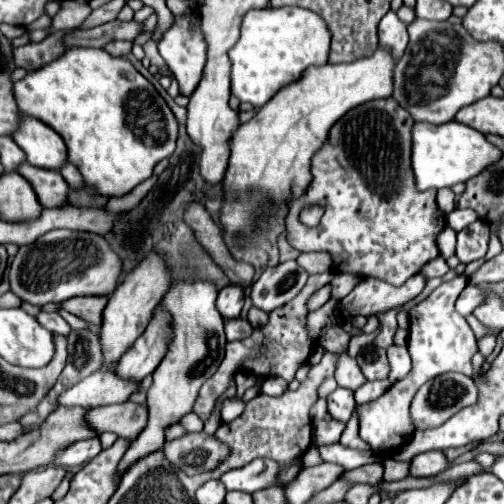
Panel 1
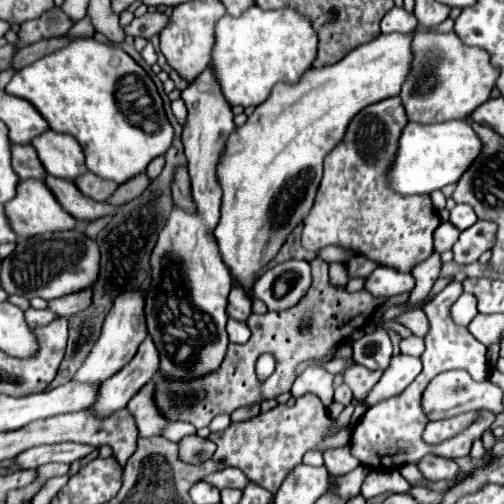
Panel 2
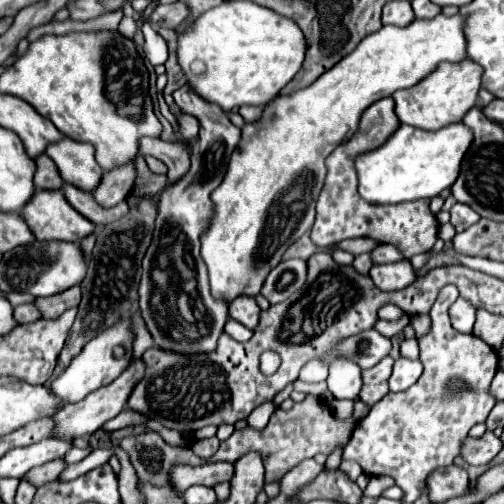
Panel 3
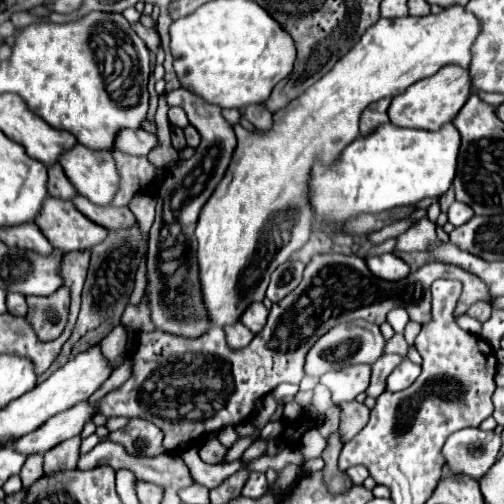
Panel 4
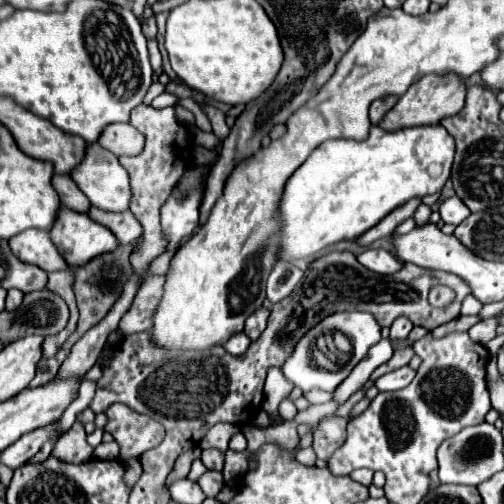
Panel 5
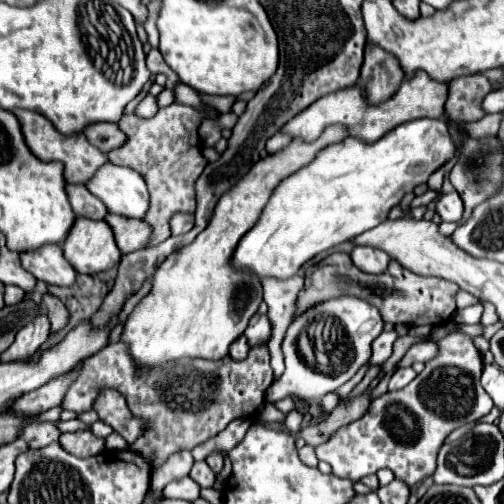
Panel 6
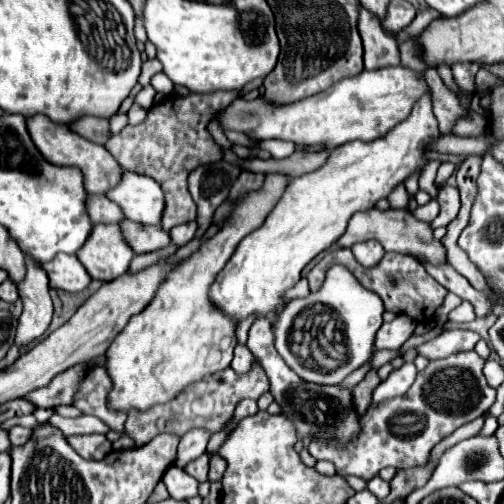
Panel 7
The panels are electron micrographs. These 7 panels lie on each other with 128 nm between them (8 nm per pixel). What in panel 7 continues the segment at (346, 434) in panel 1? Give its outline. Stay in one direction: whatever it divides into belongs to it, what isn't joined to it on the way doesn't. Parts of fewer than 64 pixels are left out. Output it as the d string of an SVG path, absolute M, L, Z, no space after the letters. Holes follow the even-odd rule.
M412 362L408 364L402 364L400 368L396 368L374 392L372 392L372 404L382 404L384 400L390 400L390 398L396 398L396 396L404 396L412 382L416 380L418 376L418 370Z

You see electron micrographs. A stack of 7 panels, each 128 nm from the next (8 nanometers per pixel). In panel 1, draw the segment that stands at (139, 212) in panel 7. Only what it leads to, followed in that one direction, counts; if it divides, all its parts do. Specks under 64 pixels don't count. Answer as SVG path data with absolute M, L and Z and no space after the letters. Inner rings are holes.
M22 114L20 132L16 132L16 138L12 140L24 148L28 164L46 170L60 170L68 164L68 148L62 136L32 116Z

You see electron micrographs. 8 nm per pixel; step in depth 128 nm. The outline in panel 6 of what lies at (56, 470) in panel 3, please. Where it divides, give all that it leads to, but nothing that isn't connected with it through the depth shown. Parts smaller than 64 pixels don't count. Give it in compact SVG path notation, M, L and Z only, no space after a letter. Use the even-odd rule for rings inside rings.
M88 430L62 434L60 444L66 452L72 452L72 456L80 456L80 458L98 456L104 450L104 438L98 438Z

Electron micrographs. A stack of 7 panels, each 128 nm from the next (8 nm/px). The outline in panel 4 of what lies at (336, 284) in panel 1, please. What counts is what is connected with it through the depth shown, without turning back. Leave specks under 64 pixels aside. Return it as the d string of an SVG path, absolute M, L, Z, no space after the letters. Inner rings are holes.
M428 216L416 220L404 234L398 236L396 250L400 250L400 252L424 250L424 244L428 244L428 240L438 240L434 228L436 226L434 226L434 222L428 220Z

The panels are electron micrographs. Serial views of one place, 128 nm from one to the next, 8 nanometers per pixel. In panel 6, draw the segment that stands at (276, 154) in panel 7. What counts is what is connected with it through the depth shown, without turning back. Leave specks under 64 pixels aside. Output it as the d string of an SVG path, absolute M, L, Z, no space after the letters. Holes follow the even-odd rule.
M276 132L270 140L268 140L268 144L266 144L266 150L268 150L268 154L274 154L274 152L278 152L278 150L282 150L284 146L288 146L290 144L290 136L284 136L284 134L280 134L280 132Z

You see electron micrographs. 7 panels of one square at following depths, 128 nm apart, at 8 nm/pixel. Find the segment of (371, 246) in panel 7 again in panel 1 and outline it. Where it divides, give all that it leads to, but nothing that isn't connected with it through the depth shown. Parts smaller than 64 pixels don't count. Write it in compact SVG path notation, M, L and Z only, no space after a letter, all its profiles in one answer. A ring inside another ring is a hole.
M420 274L408 278L402 286L392 286L384 280L376 278L362 278L356 288L342 298L342 306L352 314L362 314L362 316L372 316L372 314L382 314L386 310L398 308L406 304L408 300L416 298L422 288L424 288L424 278Z

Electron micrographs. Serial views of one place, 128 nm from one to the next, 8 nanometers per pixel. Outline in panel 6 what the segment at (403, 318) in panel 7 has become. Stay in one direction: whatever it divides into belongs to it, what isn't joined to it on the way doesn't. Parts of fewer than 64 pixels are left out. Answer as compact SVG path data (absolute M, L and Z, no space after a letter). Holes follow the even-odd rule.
M384 330L374 342L372 342L372 356L370 356L370 364L382 364L392 356L392 344L396 342L398 332L392 330Z

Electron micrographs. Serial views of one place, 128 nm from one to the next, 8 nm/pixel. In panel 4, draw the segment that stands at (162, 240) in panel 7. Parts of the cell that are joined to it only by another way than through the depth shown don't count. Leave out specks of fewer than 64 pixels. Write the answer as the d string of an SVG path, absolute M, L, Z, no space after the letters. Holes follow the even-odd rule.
M76 196L76 200L72 200L74 206L88 216L92 222L104 226L106 230L126 230L136 226L136 216L130 212L130 208L104 208L104 206L96 206L90 200L84 200L84 196Z

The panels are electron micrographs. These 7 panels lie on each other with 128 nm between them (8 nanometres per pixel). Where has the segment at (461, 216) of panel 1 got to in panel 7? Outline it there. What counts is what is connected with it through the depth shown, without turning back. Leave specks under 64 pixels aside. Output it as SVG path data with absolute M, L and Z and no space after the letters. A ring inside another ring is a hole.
M442 184L438 188L438 202L440 202L440 214L430 222L432 230L440 228L440 226L448 226L458 210L460 210L460 194L458 194L458 188L456 186L448 186L448 184Z

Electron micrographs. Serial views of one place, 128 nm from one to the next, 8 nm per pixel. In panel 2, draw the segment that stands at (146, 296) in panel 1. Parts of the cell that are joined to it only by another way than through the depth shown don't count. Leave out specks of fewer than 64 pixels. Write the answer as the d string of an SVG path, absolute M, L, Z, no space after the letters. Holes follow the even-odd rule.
M132 292L132 296L120 296L116 304L112 306L112 312L108 320L104 320L104 328L96 344L92 346L88 358L74 374L76 382L88 382L88 384L102 384L104 380L112 378L116 372L120 372L136 354L142 340L148 336L146 324L144 324L144 298L140 292Z

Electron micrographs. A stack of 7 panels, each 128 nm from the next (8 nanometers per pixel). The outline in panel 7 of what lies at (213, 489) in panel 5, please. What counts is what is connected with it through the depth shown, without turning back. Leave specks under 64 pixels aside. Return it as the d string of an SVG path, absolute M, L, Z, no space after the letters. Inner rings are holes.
M204 454L204 456L188 462L184 470L186 470L190 476L194 476L198 482L206 482L206 480L208 480L208 460L210 460L210 456Z

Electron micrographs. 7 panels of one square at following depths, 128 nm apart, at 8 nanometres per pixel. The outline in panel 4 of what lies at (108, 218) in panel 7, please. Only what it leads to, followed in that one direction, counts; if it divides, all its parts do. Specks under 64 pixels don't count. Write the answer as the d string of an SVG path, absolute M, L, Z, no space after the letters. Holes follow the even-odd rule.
M54 164L52 168L48 168L48 194L60 200L72 200L76 196L76 188L64 176L64 170L60 164Z

